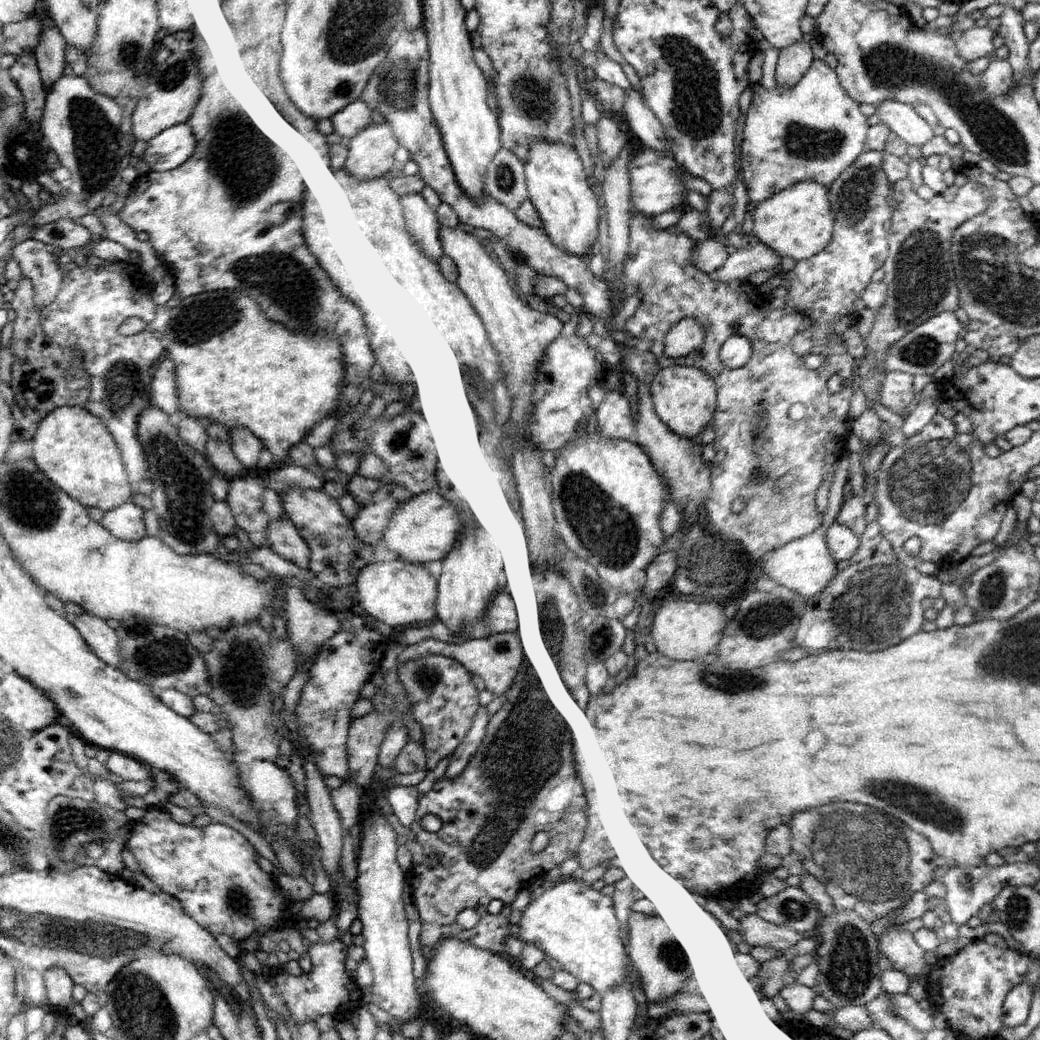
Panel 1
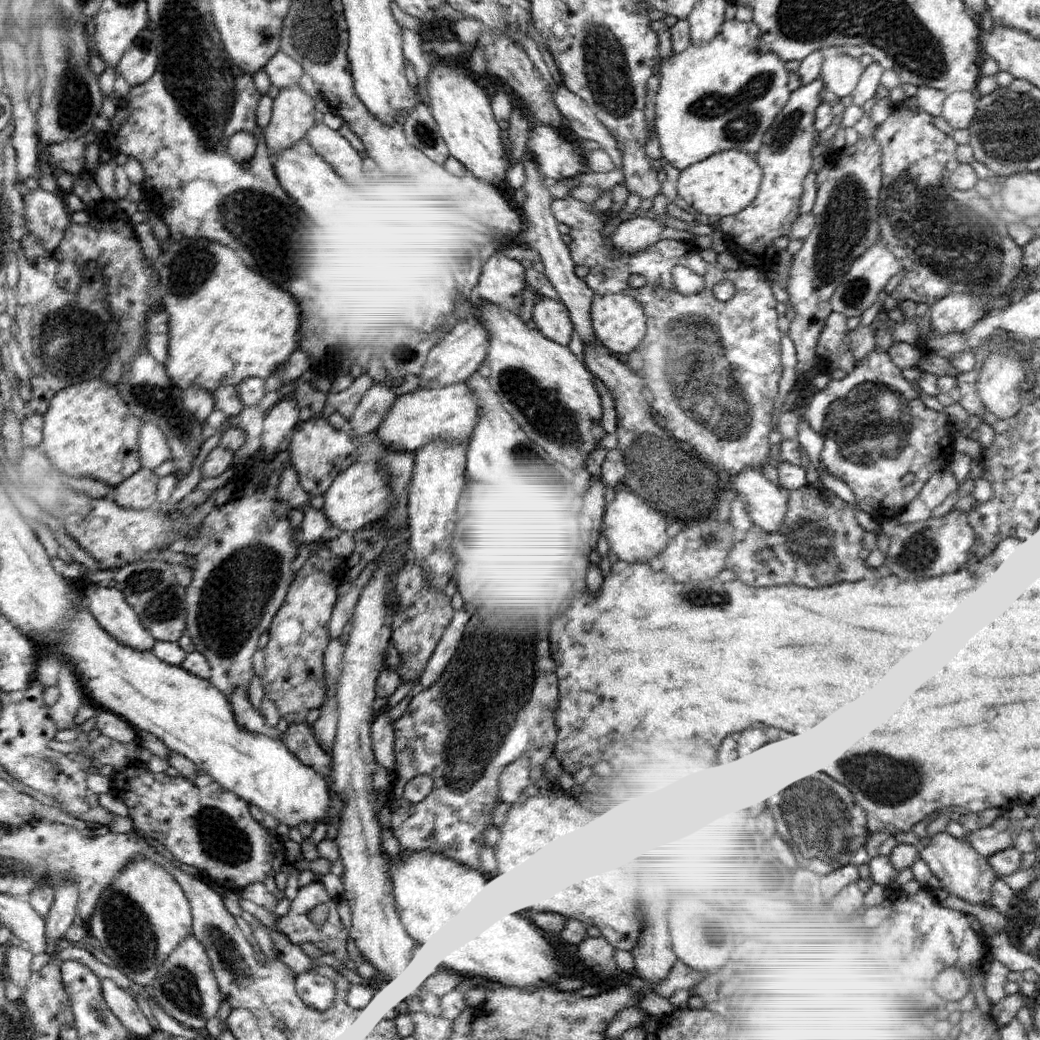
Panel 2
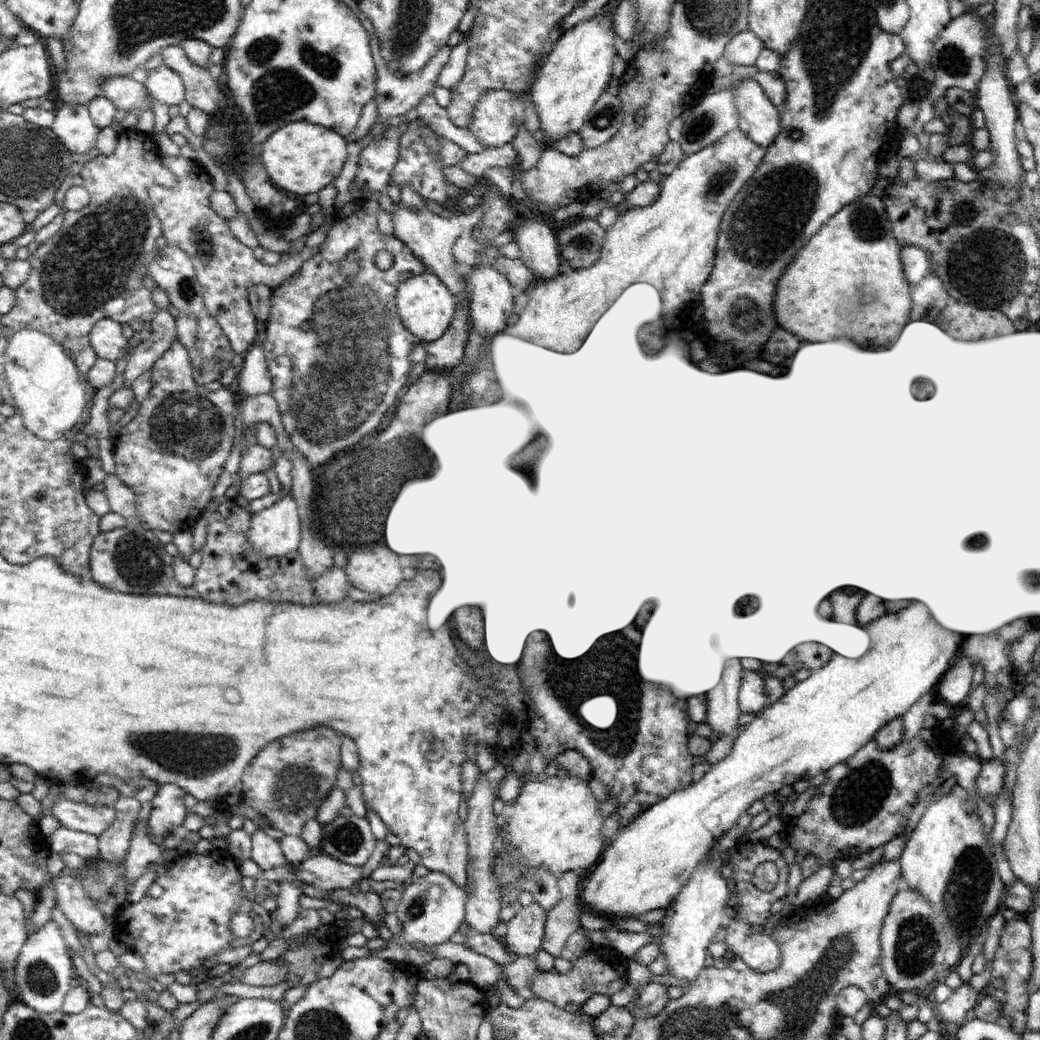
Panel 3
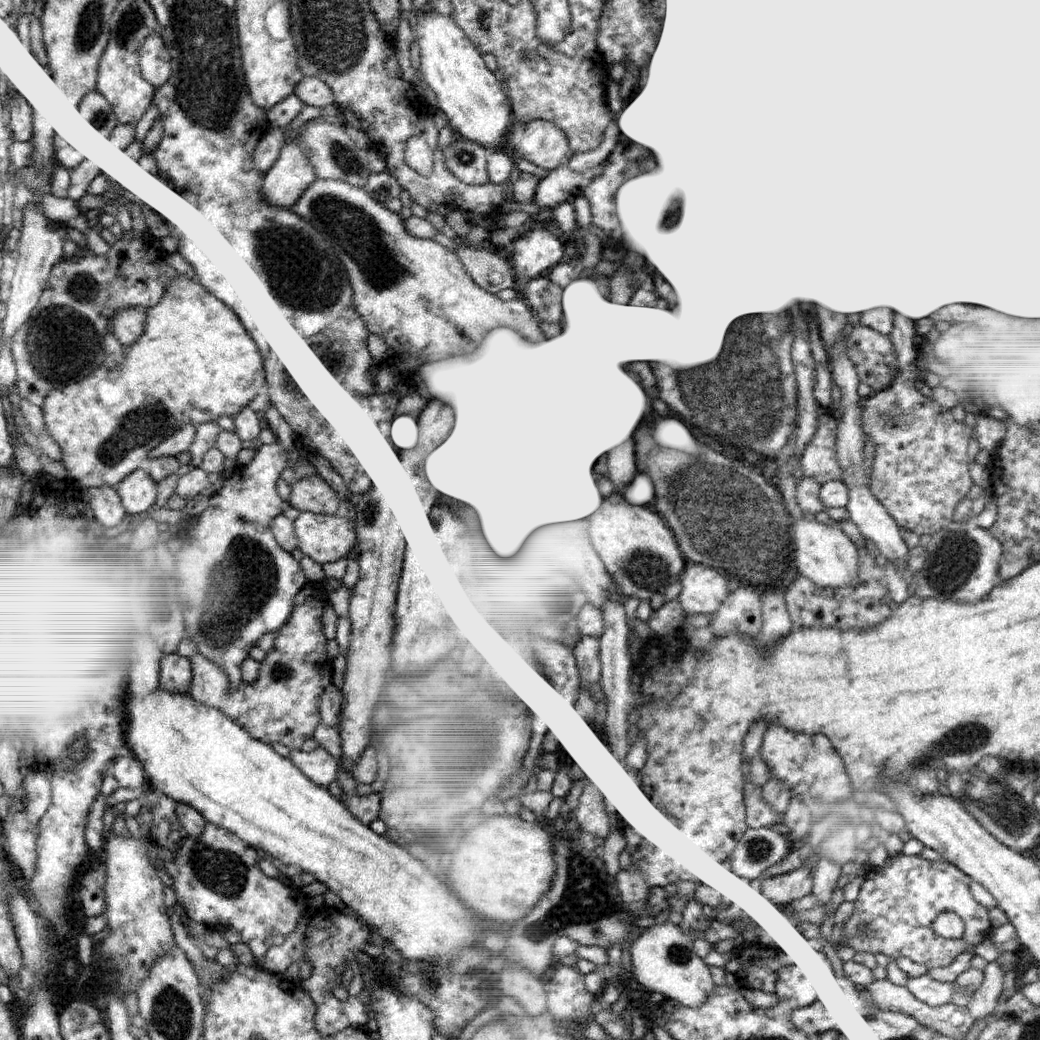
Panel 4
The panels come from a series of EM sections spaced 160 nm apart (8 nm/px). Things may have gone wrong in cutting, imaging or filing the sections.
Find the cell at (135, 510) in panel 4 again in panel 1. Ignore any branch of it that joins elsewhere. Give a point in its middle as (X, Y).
(126, 523)

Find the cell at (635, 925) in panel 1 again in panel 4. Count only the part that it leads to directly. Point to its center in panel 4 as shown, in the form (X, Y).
(663, 958)

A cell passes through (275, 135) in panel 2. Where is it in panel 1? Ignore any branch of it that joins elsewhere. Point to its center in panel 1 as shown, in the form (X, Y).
(370, 156)

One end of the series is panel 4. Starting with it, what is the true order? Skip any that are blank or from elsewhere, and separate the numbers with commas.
4, 3, 2, 1

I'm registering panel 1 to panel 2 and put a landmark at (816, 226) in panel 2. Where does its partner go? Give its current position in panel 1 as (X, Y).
(886, 279)

